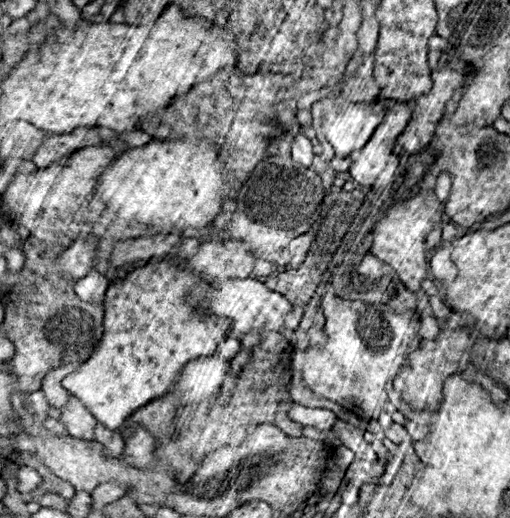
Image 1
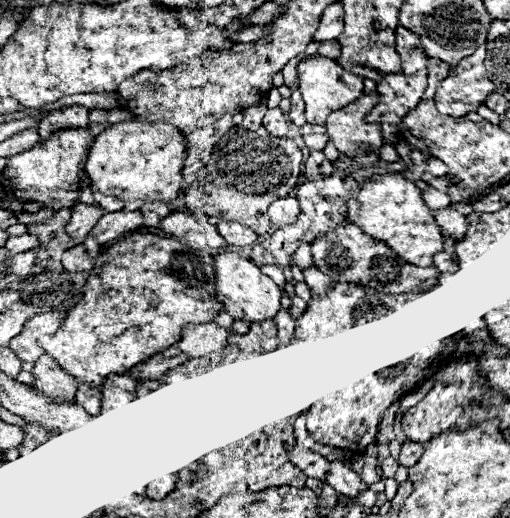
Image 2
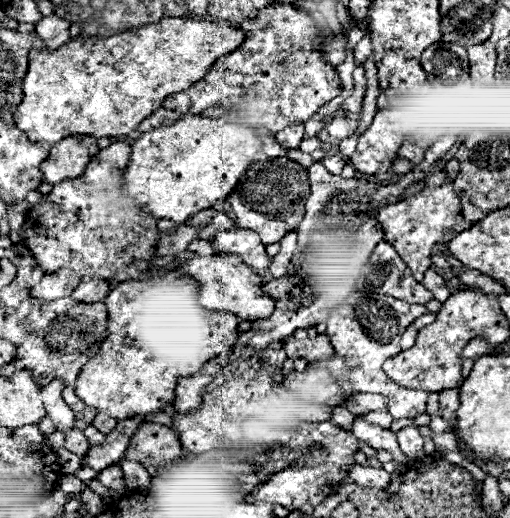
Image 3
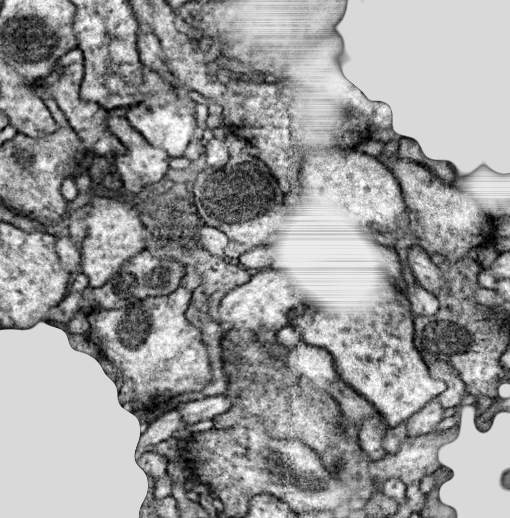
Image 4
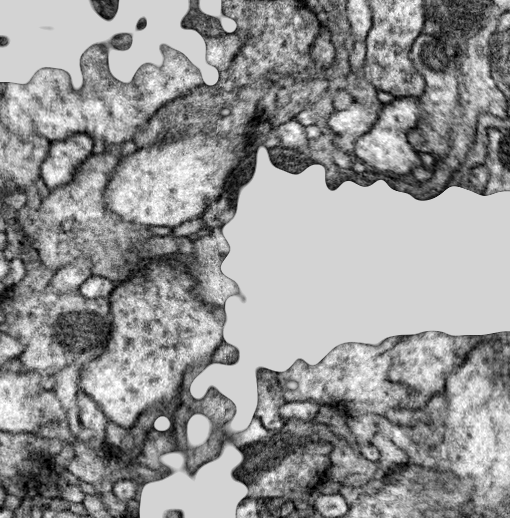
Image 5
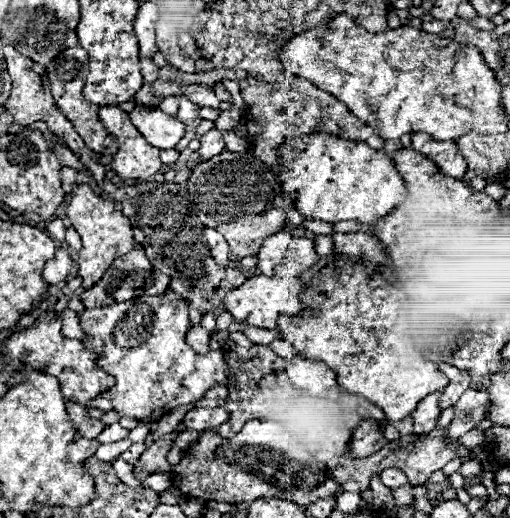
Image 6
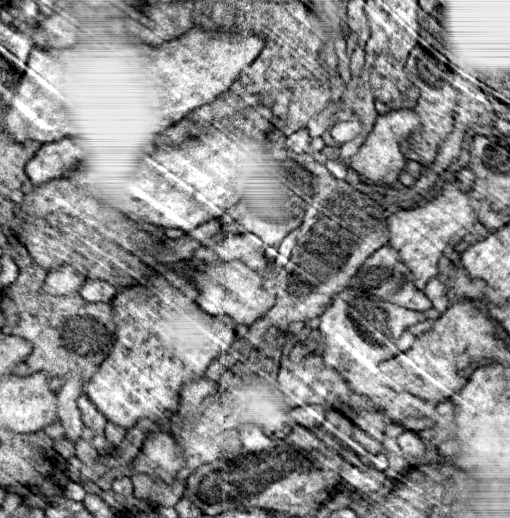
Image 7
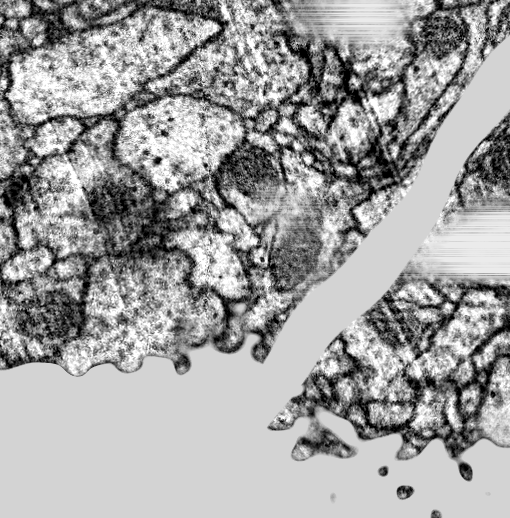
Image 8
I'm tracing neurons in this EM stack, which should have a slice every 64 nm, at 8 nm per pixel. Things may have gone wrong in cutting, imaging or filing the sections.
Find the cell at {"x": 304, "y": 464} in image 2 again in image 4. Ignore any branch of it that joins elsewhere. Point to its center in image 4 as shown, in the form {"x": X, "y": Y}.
{"x": 193, "y": 411}

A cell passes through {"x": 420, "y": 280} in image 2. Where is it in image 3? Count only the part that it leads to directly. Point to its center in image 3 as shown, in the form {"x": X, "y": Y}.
{"x": 384, "y": 272}

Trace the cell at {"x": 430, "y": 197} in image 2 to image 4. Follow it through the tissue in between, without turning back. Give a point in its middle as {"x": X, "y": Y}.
{"x": 76, "y": 231}

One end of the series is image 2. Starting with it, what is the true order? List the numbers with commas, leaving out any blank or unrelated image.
2, 4, 1, 6, 5, 7, 3, 8

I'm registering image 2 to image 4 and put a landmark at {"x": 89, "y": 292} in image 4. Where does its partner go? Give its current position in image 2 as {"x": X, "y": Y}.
{"x": 433, "y": 271}

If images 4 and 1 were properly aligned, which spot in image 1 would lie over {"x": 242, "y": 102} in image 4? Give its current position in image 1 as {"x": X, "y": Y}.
{"x": 278, "y": 97}

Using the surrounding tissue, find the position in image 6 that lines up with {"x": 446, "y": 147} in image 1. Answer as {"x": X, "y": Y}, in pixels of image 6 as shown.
{"x": 67, "y": 146}

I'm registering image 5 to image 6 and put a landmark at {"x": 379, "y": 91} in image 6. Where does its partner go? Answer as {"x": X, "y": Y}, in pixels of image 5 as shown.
{"x": 125, "y": 90}

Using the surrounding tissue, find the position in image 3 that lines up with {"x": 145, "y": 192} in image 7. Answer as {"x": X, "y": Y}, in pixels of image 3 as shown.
{"x": 138, "y": 184}

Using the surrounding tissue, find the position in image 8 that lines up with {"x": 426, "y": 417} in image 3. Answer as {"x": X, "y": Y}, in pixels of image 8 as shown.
{"x": 442, "y": 426}

